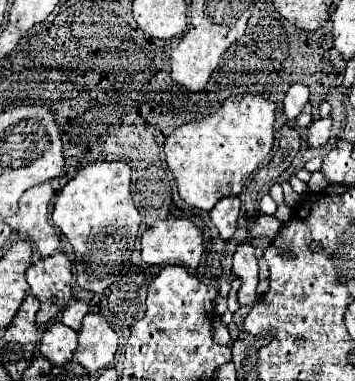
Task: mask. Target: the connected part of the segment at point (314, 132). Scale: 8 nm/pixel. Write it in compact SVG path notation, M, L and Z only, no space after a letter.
M331 117L315 119L307 129L309 147L323 147L329 141L329 131L331 131Z

